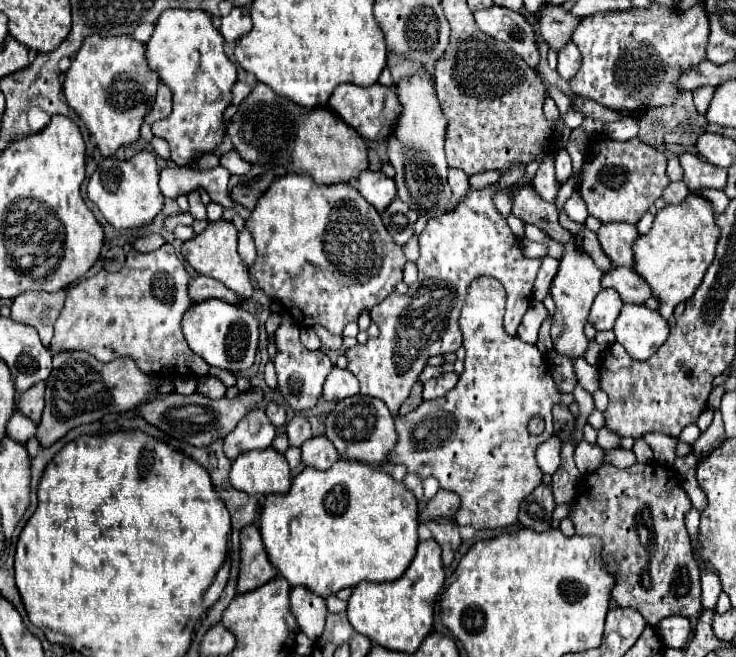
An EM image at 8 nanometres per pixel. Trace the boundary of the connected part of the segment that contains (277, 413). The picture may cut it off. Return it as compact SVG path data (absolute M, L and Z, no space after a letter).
M271 402L271 404L267 406L267 416L269 416L269 420L271 420L277 428L281 428L281 426L285 424L285 408L279 406L279 404L275 404L275 402Z

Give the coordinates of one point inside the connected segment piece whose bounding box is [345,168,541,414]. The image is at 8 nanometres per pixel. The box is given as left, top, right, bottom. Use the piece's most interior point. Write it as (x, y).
(474, 241)

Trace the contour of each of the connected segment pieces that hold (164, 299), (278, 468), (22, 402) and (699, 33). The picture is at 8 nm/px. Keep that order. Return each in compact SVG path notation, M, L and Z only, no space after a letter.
M171 244L143 254L131 250L119 272L97 272L67 288L65 306L55 322L55 334L49 344L53 354L81 350L99 362L129 356L141 372L161 378L209 376L209 364L191 352L183 338L183 314L195 304L189 296L191 276L175 256Z
M267 448L263 452L243 452L233 462L229 482L239 492L261 498L267 494L285 494L291 488L291 472L285 456Z
M35 384L33 388L29 388L27 392L23 392L19 396L19 412L25 414L27 418L31 418L33 422L39 422L39 416L43 412L43 394L45 394L45 384Z
M653 2L649 10L637 8L633 12L621 14L595 14L583 18L573 34L573 42L579 48L583 62L579 72L571 78L571 90L583 98L595 100L605 108L611 110L639 110L639 108L657 108L671 104L677 98L677 78L683 70L689 70L693 64L705 60L707 48L707 14L703 12L703 4L687 10L677 12L675 8L665 8Z

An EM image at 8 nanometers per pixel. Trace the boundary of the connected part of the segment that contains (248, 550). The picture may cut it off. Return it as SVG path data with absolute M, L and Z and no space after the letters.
M259 524L245 526L241 532L241 572L237 594L251 592L277 576L277 568L271 562L267 564L267 552L261 540Z

